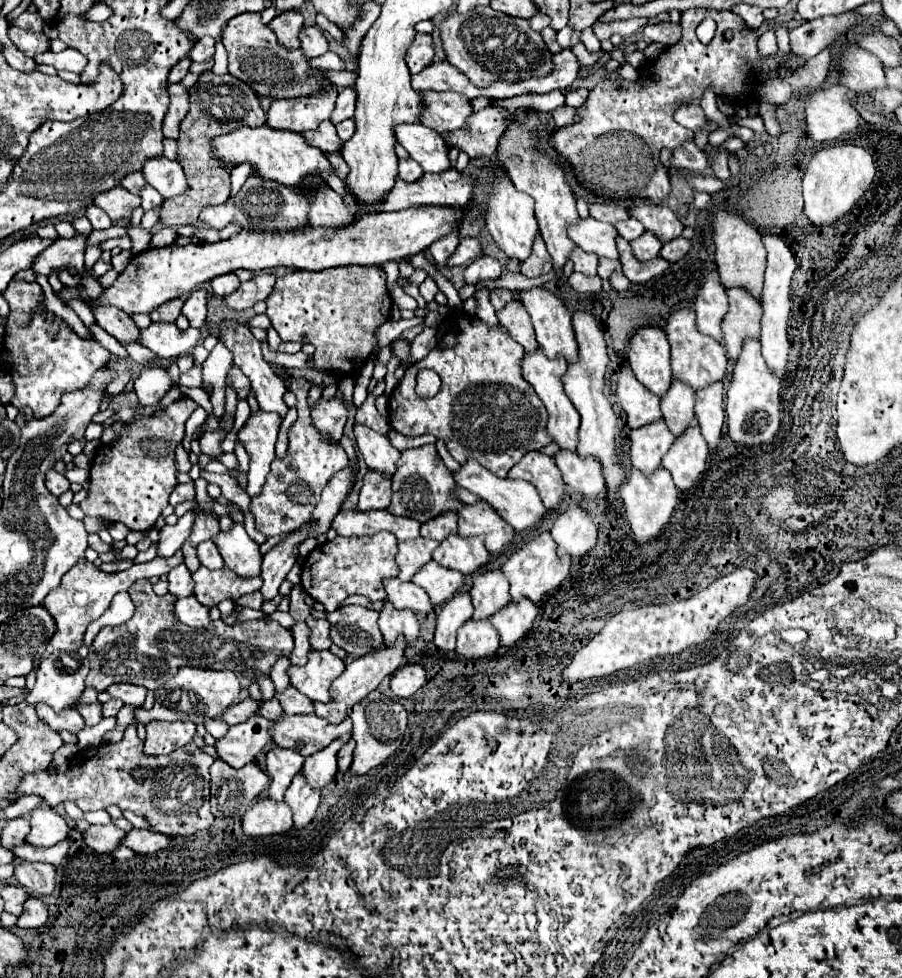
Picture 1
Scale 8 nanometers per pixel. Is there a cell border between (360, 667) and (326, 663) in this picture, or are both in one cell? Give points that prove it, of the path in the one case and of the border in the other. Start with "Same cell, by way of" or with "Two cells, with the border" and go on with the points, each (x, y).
Two cells, with the border (314, 702), (327, 703), (330, 700), (330, 689), (332, 688), (333, 682), (337, 678), (339, 678), (341, 674), (343, 674), (346, 666)

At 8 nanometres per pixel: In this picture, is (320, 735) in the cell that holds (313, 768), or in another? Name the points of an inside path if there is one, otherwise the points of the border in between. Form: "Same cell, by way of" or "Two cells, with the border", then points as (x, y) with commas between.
Two cells, with the border (304, 757), (310, 756), (317, 750), (328, 746), (328, 743), (331, 743), (340, 735), (352, 733)

